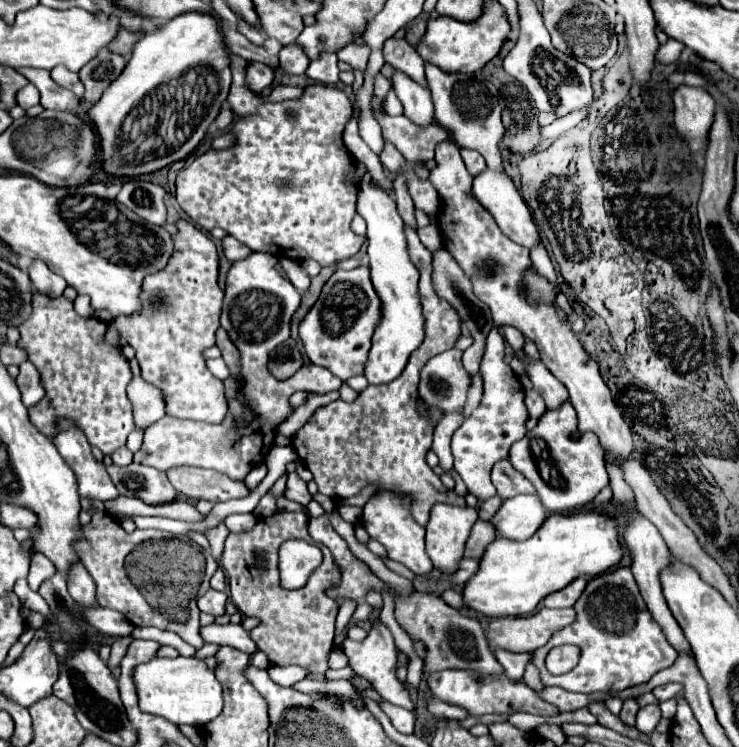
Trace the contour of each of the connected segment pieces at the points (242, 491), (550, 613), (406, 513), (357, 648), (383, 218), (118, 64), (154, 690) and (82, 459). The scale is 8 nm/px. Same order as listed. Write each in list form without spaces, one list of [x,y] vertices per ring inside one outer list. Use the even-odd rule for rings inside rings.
[[[179,467],[177,471],[169,471],[167,475],[173,487],[191,499],[229,501],[229,499],[247,497],[251,493],[245,481],[229,479],[227,475],[217,473],[213,469]]]
[[[543,607],[529,617],[501,617],[493,619],[487,629],[491,649],[503,647],[513,653],[535,651],[543,647],[553,633],[575,621],[575,609],[547,609]]]
[[[393,491],[373,495],[363,507],[363,527],[371,539],[377,539],[387,549],[387,559],[409,567],[415,575],[431,573],[433,565],[425,553],[425,529],[411,515],[411,497]]]
[[[381,621],[373,623],[373,629],[369,631],[369,635],[361,643],[347,639],[341,645],[341,649],[343,649],[343,653],[349,659],[349,667],[357,675],[367,679],[371,683],[371,687],[381,695],[381,699],[385,699],[385,701],[389,701],[389,703],[393,703],[397,707],[403,707],[403,709],[415,713],[415,703],[411,701],[407,687],[397,679],[397,647],[393,643],[393,635],[389,633],[389,629]]]
[[[363,165],[357,167],[357,213],[367,221],[367,241],[369,241],[369,267],[371,283],[381,301],[381,321],[373,333],[373,347],[369,351],[369,361],[365,365],[365,377],[369,383],[389,383],[401,375],[409,355],[419,349],[425,339],[425,317],[419,301],[419,271],[409,259],[407,239],[403,231],[403,219],[397,213],[395,201],[381,189],[371,187],[371,175]]]
[[[109,49],[101,51],[101,55],[97,55],[97,59],[93,59],[93,63],[87,63],[83,67],[83,71],[79,73],[79,77],[85,85],[83,99],[89,103],[97,103],[101,99],[103,91],[121,75],[125,65],[127,65],[125,57],[115,55]]]
[[[177,657],[177,659],[161,659],[139,665],[133,673],[139,707],[145,713],[161,715],[175,725],[193,725],[203,727],[213,721],[223,709],[223,687],[217,681],[215,673],[207,667],[205,661],[195,657]]]
[[[57,419],[57,435],[53,437],[53,445],[69,467],[73,467],[81,497],[99,501],[113,501],[119,497],[119,491],[113,485],[103,461],[97,461],[91,455],[91,445],[85,433],[71,419]]]

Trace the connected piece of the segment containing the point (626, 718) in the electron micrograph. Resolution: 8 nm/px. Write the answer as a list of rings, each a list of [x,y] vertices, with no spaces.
[[[625,699],[623,709],[621,709],[621,713],[619,713],[619,719],[623,719],[625,725],[633,725],[633,723],[635,723],[635,715],[637,715],[637,711],[639,711],[637,701],[635,701],[635,699]]]

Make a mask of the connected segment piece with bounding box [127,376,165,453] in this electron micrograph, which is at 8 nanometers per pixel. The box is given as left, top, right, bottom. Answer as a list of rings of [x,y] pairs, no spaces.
[[[141,376],[133,377],[127,387],[127,397],[133,403],[133,415],[137,423],[137,429],[127,439],[127,447],[135,453],[143,443],[147,427],[165,415],[165,401],[162,391],[153,385],[147,385]]]

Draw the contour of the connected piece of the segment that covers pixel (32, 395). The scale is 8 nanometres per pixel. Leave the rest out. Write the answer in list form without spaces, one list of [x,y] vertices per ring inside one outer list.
[[[25,361],[19,365],[21,373],[17,377],[17,385],[19,385],[19,391],[23,395],[23,403],[27,407],[33,407],[43,395],[45,395],[45,389],[41,387],[41,375],[37,371],[37,367],[31,363],[31,361]]]

